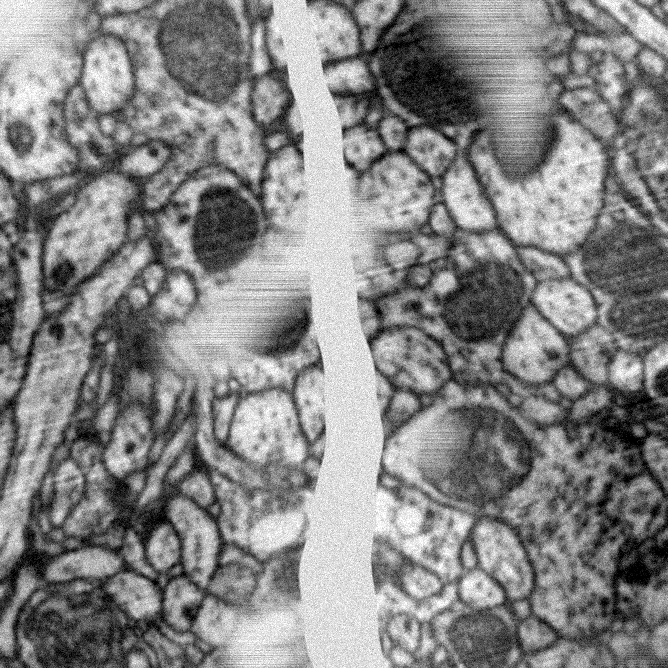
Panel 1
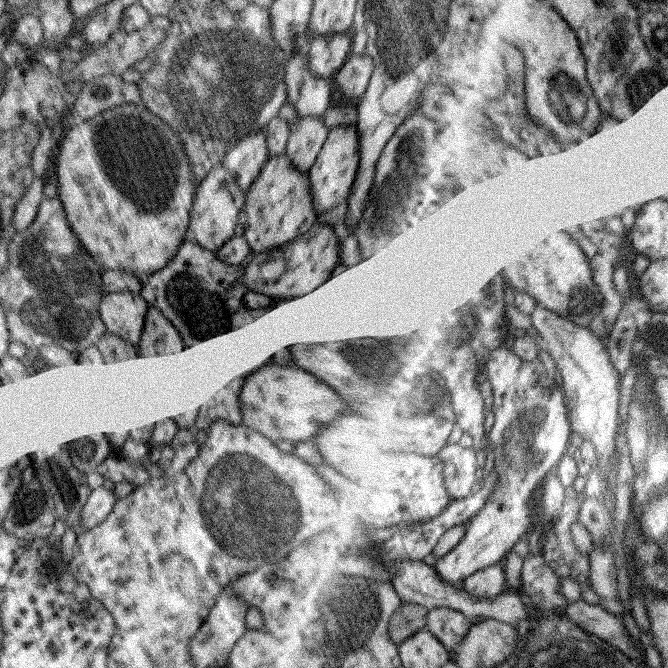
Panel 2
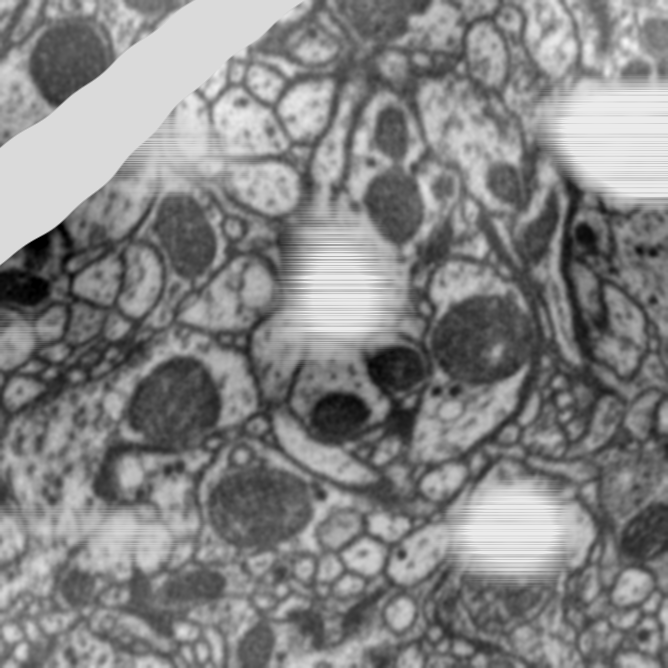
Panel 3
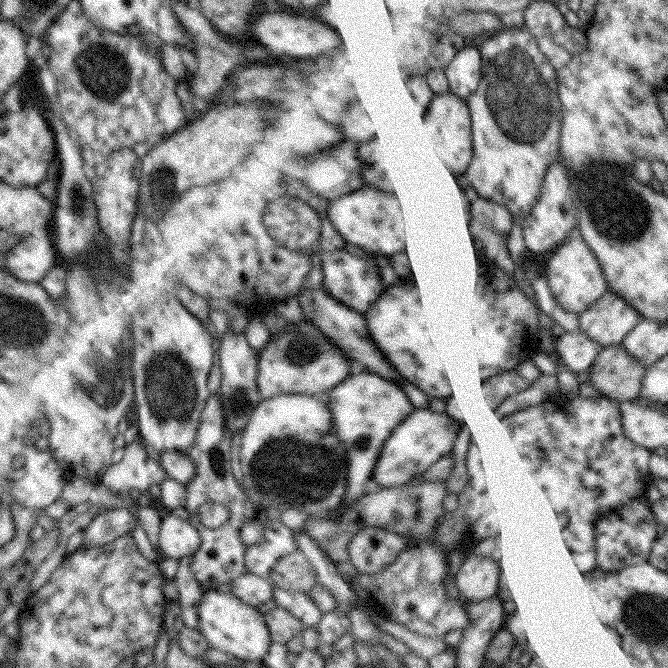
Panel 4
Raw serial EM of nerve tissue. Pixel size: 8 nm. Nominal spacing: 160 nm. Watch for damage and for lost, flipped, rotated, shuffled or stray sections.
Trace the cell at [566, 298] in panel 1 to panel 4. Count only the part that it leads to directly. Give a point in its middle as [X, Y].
[608, 321]

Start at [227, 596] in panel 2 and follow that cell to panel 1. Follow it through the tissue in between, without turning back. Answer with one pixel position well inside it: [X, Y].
[499, 549]

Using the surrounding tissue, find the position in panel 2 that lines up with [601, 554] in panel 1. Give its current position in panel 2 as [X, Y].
[138, 611]

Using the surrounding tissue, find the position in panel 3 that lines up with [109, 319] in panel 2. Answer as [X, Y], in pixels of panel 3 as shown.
[90, 284]

